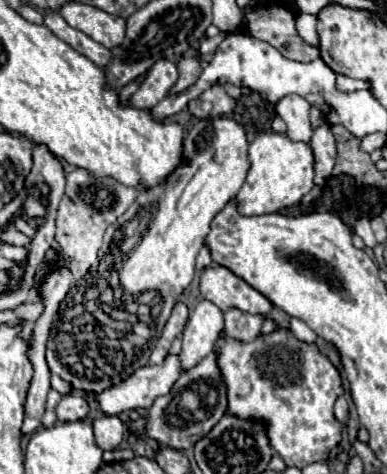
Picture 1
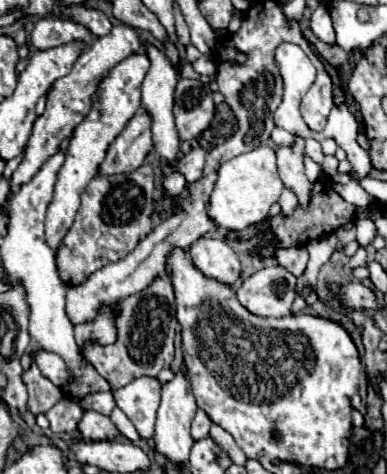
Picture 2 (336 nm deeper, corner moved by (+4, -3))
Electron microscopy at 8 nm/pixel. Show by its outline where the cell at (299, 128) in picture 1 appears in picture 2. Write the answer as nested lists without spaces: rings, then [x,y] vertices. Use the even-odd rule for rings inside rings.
[[[295,135],[295,143],[291,147],[277,147],[277,167],[281,181],[285,183],[287,189],[291,189],[299,197],[301,205],[307,205],[313,183],[307,181],[305,177],[303,157],[305,157],[305,139],[301,135]]]

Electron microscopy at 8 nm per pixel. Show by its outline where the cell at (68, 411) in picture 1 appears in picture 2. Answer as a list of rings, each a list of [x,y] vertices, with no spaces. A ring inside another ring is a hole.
[[[83,411],[77,423],[77,431],[83,441],[111,441],[119,435],[111,419],[97,411]]]

